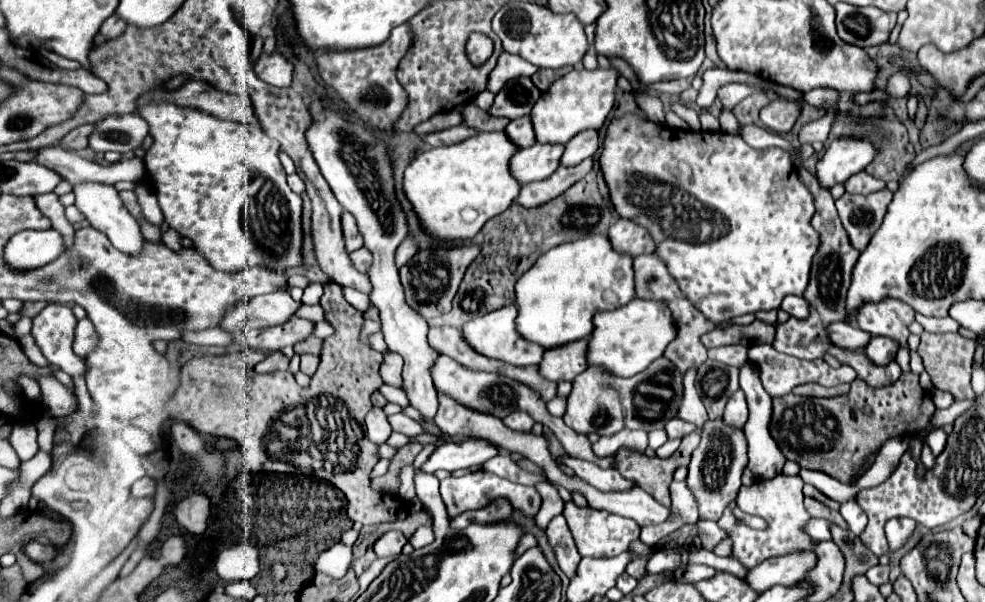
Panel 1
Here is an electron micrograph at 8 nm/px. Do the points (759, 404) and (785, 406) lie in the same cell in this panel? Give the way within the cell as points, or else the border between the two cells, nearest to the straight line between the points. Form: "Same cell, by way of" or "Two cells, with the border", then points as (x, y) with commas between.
Two cells, with the border (772, 398), (769, 430), (786, 460)

